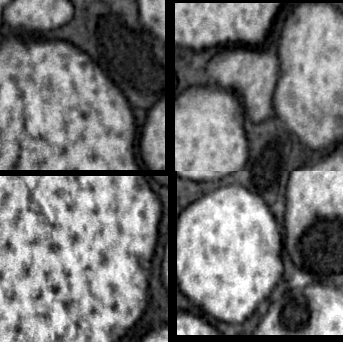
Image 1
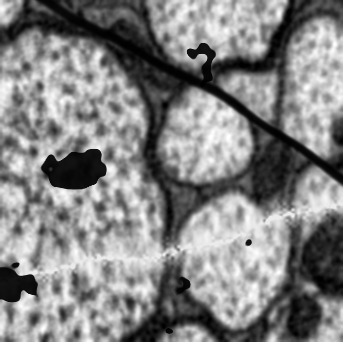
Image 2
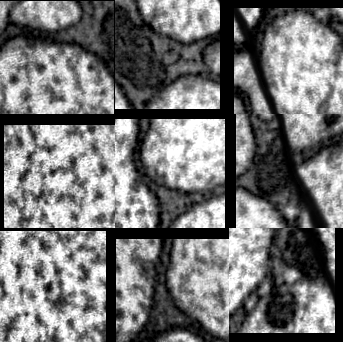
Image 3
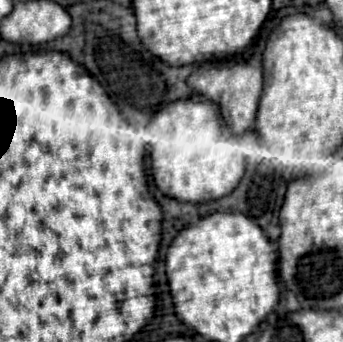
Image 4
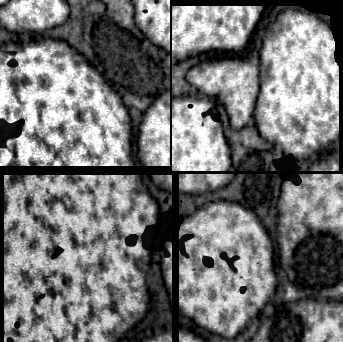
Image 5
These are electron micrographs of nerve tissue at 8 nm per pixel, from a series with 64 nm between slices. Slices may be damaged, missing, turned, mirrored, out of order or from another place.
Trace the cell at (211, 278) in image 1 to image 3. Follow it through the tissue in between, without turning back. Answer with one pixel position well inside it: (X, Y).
(223, 270)

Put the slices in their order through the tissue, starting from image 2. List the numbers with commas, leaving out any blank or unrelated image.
2, 3, 1, 5, 4

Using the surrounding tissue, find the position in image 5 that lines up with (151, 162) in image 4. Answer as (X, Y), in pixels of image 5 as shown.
(138, 149)

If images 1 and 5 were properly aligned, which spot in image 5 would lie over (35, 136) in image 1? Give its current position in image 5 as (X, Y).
(31, 136)

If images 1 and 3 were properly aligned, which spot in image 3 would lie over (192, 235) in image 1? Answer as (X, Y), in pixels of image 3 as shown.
(186, 253)

